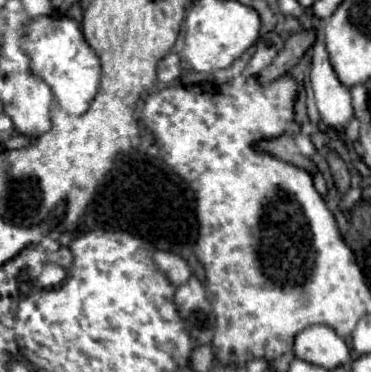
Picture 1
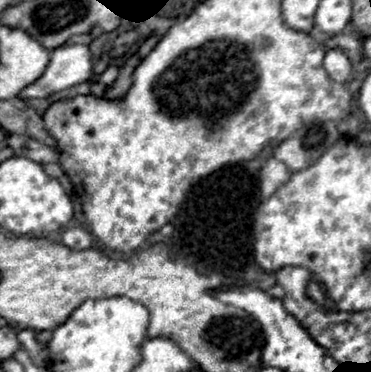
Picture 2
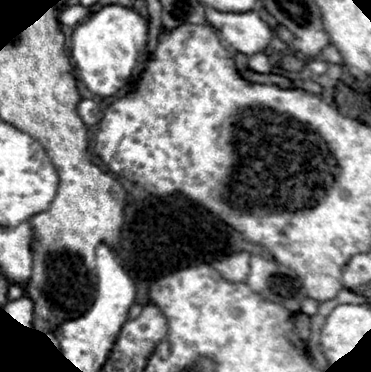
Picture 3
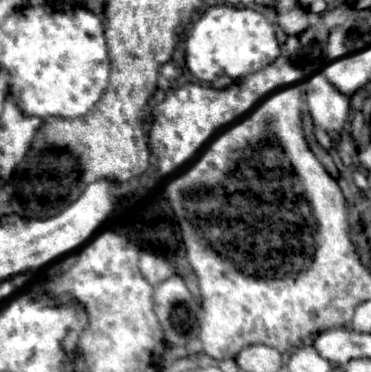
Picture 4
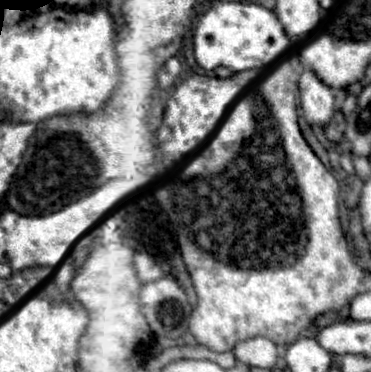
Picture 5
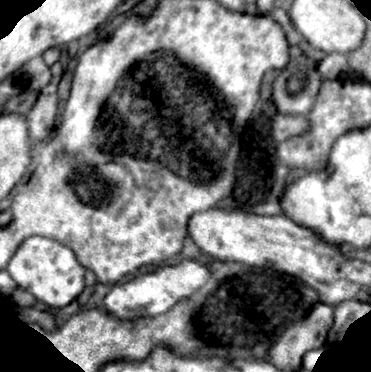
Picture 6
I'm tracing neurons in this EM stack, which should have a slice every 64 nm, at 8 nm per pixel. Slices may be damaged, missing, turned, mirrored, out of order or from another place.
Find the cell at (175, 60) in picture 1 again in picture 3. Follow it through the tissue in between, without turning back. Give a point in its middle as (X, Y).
(90, 112)

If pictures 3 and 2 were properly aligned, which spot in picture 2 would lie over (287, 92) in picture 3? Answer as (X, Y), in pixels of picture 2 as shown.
(144, 54)

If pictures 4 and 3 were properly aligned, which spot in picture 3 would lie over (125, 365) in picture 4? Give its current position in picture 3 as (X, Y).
(274, 363)

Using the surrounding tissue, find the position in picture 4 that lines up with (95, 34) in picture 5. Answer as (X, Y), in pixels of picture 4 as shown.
(87, 23)

